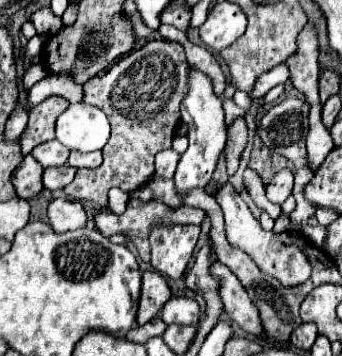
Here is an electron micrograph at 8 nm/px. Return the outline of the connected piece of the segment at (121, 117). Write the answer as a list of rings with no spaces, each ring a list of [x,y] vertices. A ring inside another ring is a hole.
[[[153,39],[83,85],[83,103],[105,111],[111,123],[111,137],[101,149],[103,163],[95,169],[79,169],[71,185],[63,189],[67,199],[91,201],[107,209],[107,191],[111,187],[131,193],[153,177],[155,155],[171,147],[177,127],[181,125],[179,105],[187,95],[189,71],[183,45],[167,39]]]

